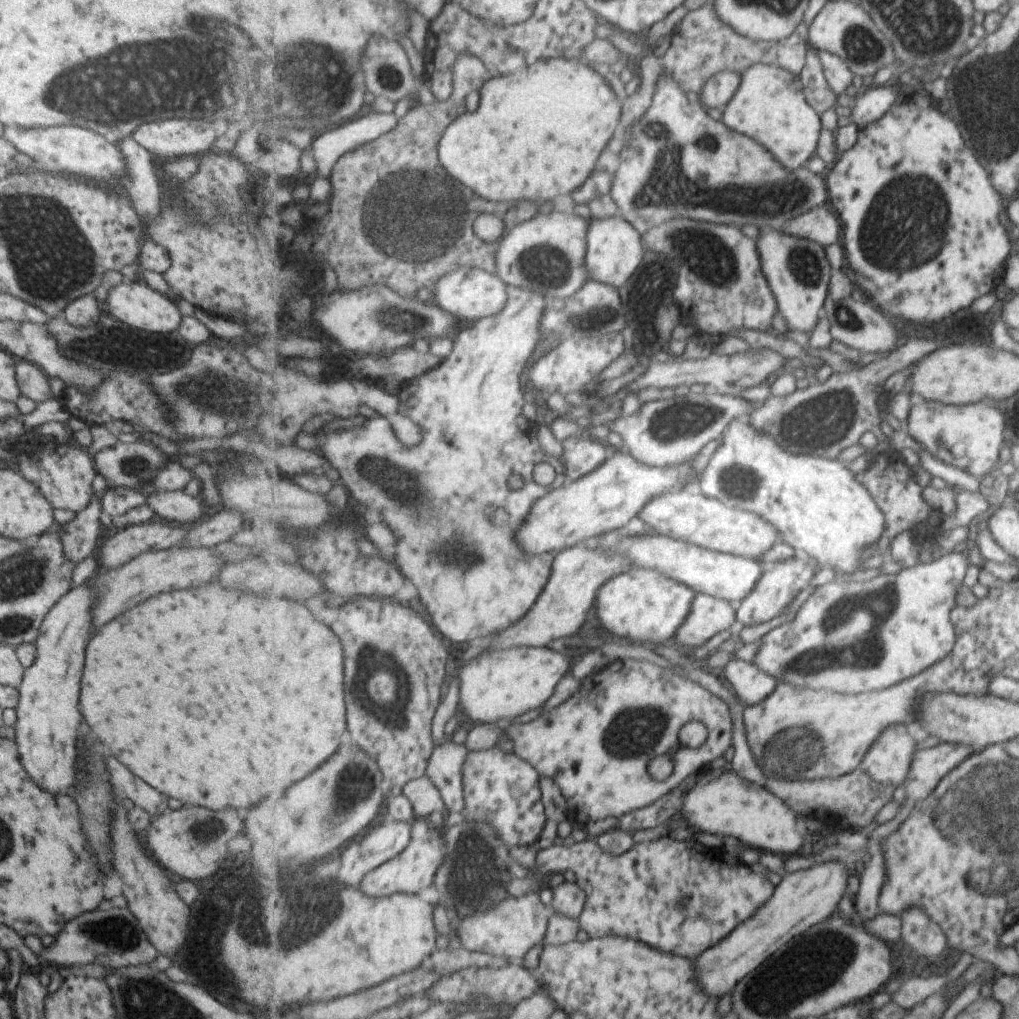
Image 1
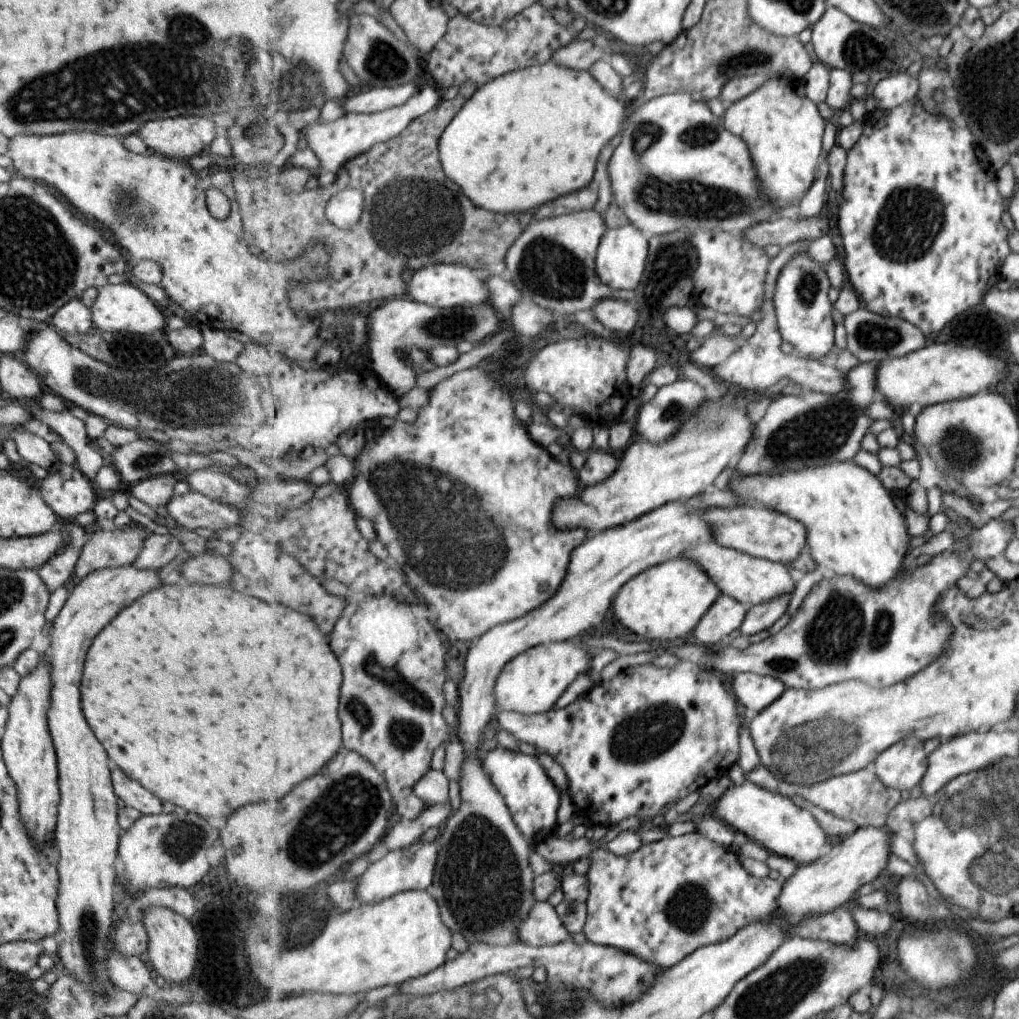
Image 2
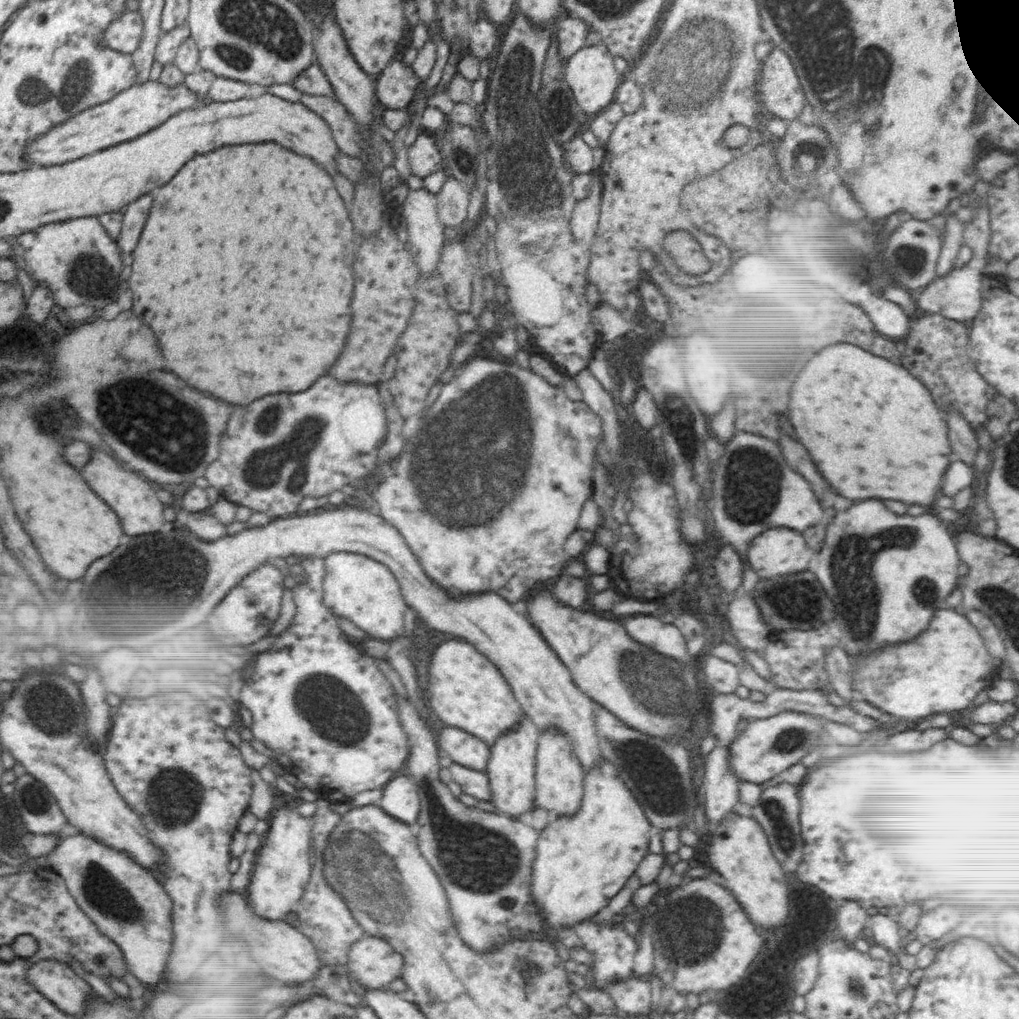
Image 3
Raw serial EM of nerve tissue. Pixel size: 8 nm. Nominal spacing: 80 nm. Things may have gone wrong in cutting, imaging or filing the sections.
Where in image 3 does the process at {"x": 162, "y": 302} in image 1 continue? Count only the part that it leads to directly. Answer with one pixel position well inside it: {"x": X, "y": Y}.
{"x": 590, "y": 73}

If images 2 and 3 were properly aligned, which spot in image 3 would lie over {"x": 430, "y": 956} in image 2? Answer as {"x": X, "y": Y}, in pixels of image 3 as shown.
{"x": 58, "y": 556}

